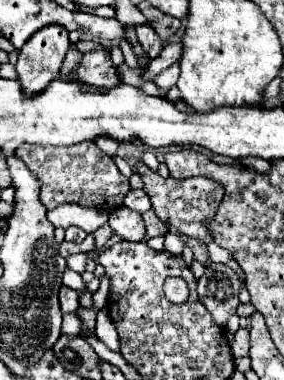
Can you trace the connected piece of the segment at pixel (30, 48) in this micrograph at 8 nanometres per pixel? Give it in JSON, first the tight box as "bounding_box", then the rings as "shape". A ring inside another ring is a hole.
{"bounding_box":[16,24,68,96],"shape":[[[50,24],[50,28],[42,28],[42,32],[30,36],[16,62],[18,80],[26,96],[42,92],[42,88],[58,78],[68,48],[68,30],[58,28],[58,24]]]}

